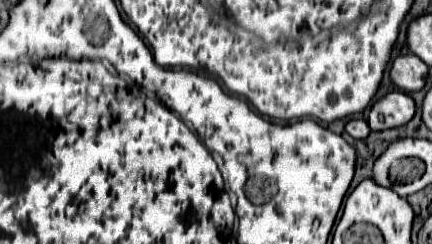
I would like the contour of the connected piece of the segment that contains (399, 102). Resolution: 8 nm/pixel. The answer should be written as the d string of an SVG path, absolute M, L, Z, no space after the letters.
M393 91L379 99L369 111L369 127L373 131L385 131L409 123L415 115L415 101L403 91Z

